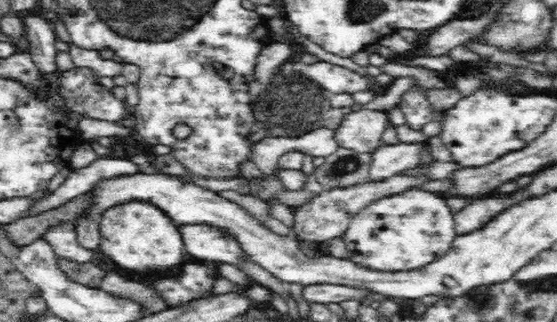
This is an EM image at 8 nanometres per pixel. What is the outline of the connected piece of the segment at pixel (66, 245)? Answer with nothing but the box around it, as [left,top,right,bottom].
[45,221,96,262]

